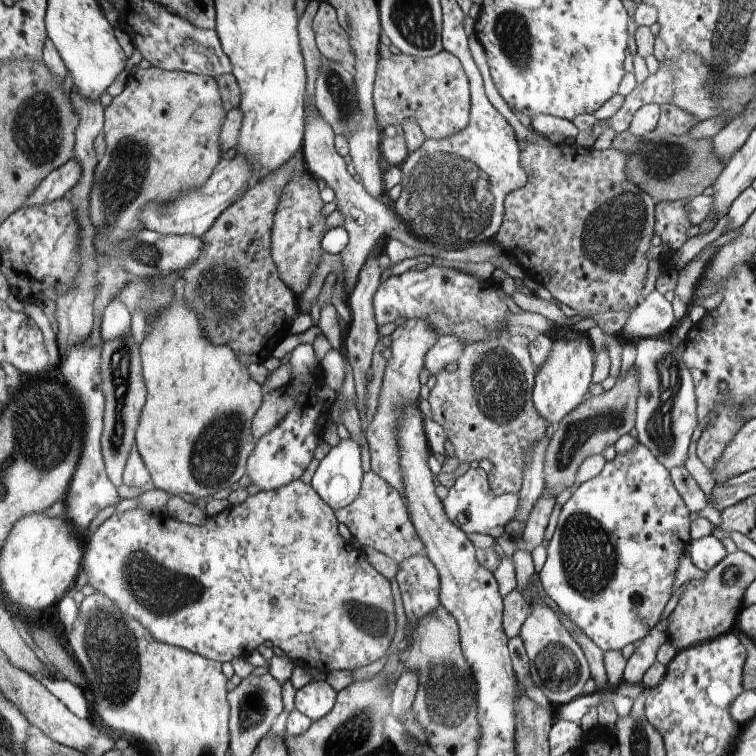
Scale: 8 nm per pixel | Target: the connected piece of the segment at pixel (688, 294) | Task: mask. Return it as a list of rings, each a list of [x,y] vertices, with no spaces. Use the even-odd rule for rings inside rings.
[[[722,234],[715,240],[707,244],[700,252],[697,252],[695,258],[693,258],[682,270],[678,272],[677,286],[673,290],[674,294],[679,296],[681,300],[687,305],[692,301],[694,296],[694,288],[704,267],[710,260],[710,257],[721,247],[721,244],[725,245],[729,238]]]

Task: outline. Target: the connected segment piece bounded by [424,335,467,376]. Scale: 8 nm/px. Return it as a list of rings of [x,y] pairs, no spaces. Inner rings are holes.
[[[454,335],[441,336],[426,355],[424,363],[426,369],[436,376],[449,362],[457,363],[464,354],[466,346],[466,343],[461,343]]]

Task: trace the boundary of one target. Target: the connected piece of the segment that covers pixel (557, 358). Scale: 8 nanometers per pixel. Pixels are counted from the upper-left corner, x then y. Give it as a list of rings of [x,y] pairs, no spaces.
[[[579,334],[580,337],[575,340],[572,336],[569,336],[567,340],[554,341],[554,350],[546,363],[546,366],[542,370],[538,370],[537,376],[535,376],[535,386],[533,386],[533,404],[537,408],[539,415],[549,424],[559,424],[563,421],[565,416],[568,416],[576,410],[583,402],[589,398],[589,388],[593,383],[595,356],[598,352],[594,352],[593,348],[587,344],[583,337],[587,338],[585,334]]]

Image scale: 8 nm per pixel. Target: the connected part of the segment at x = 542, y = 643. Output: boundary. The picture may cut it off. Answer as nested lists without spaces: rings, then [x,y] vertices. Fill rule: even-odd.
[[[533,603],[531,615],[520,631],[520,638],[530,658],[532,680],[555,710],[584,695],[587,682],[592,678],[586,652],[549,606]]]

